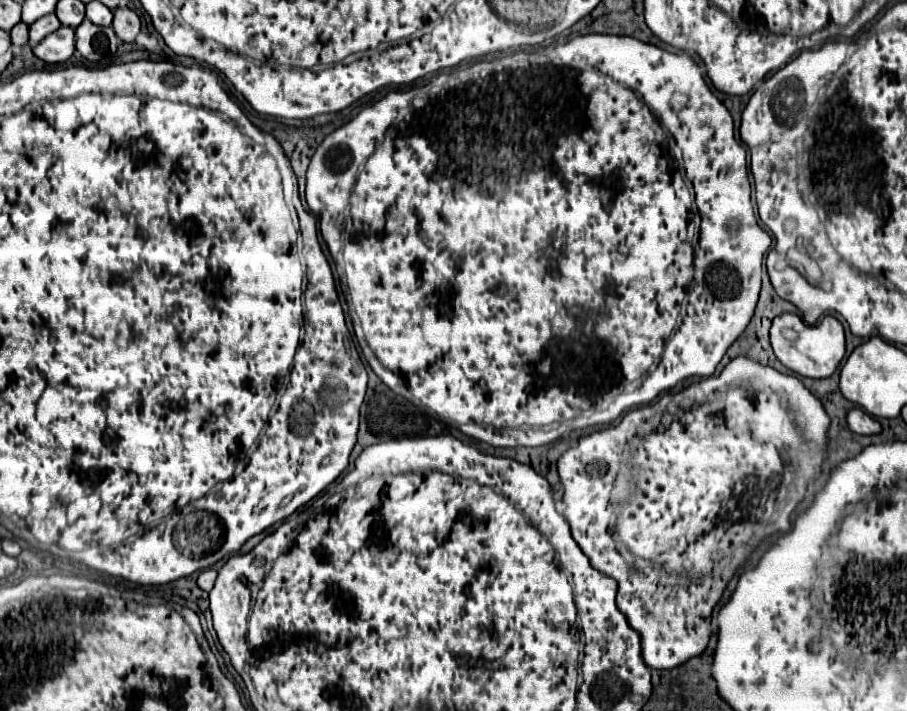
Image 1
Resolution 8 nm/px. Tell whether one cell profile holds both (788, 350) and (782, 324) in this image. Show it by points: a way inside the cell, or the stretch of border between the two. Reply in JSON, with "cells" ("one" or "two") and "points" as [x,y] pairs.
{"cells":"one","points":[[776,332]]}

